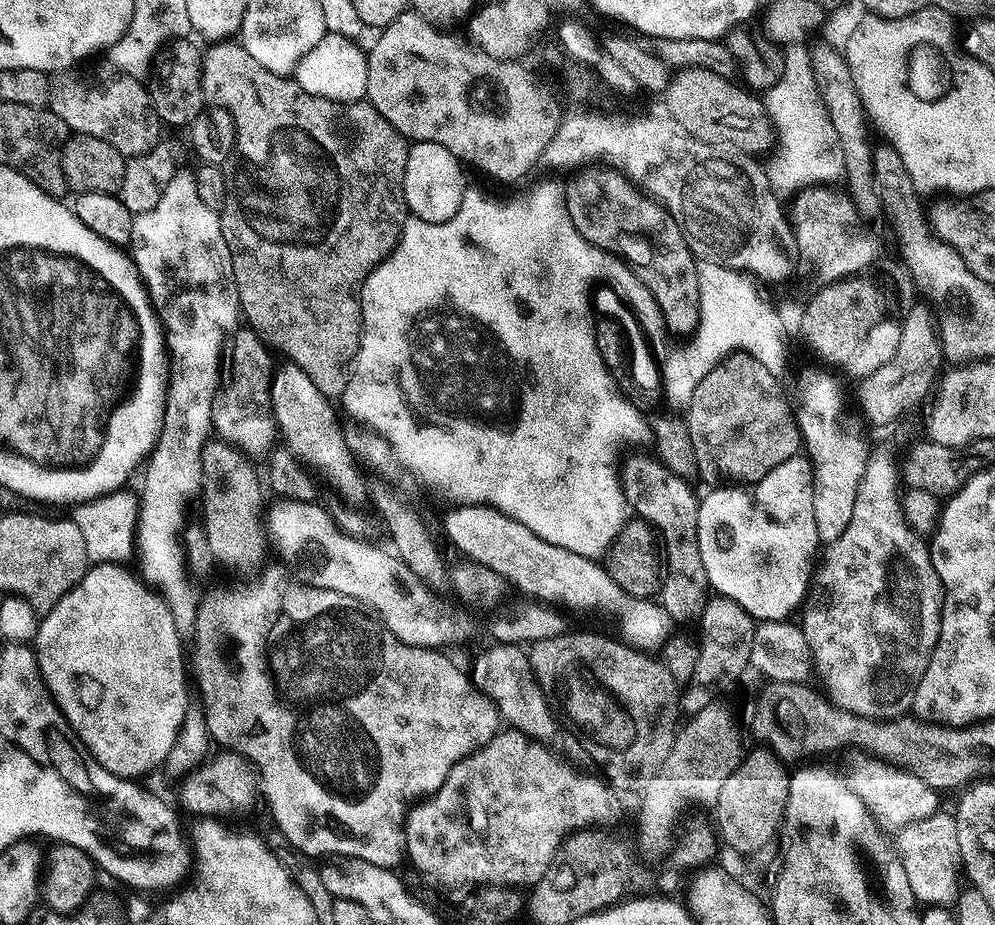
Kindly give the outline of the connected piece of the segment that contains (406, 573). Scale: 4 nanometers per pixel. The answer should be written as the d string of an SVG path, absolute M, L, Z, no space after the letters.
M290 502L282 506L267 513L266 528L269 533L284 532L286 554L296 564L295 571L305 584L353 596L410 646L444 650L447 644L460 644L471 634L472 620L464 613L467 611L451 599L435 596L432 593L435 591L413 574L397 555L383 552L372 544L363 544L360 541L363 539L353 535L343 536L316 502Z

